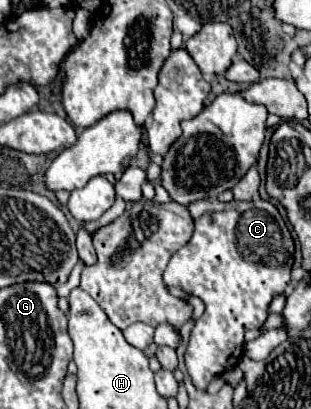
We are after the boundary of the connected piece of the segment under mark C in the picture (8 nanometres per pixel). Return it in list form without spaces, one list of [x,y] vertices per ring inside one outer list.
[[[203,199],[189,205],[189,213],[195,221],[195,233],[187,245],[183,245],[169,259],[163,281],[169,287],[179,287],[193,297],[199,297],[205,303],[205,313],[195,321],[191,331],[191,341],[185,353],[185,365],[197,389],[207,389],[209,381],[215,375],[221,375],[233,369],[241,359],[243,333],[249,329],[259,329],[267,319],[267,307],[273,297],[283,295],[291,281],[293,265],[293,237],[281,219],[273,203],[257,201],[236,201],[224,203],[218,199]]]

